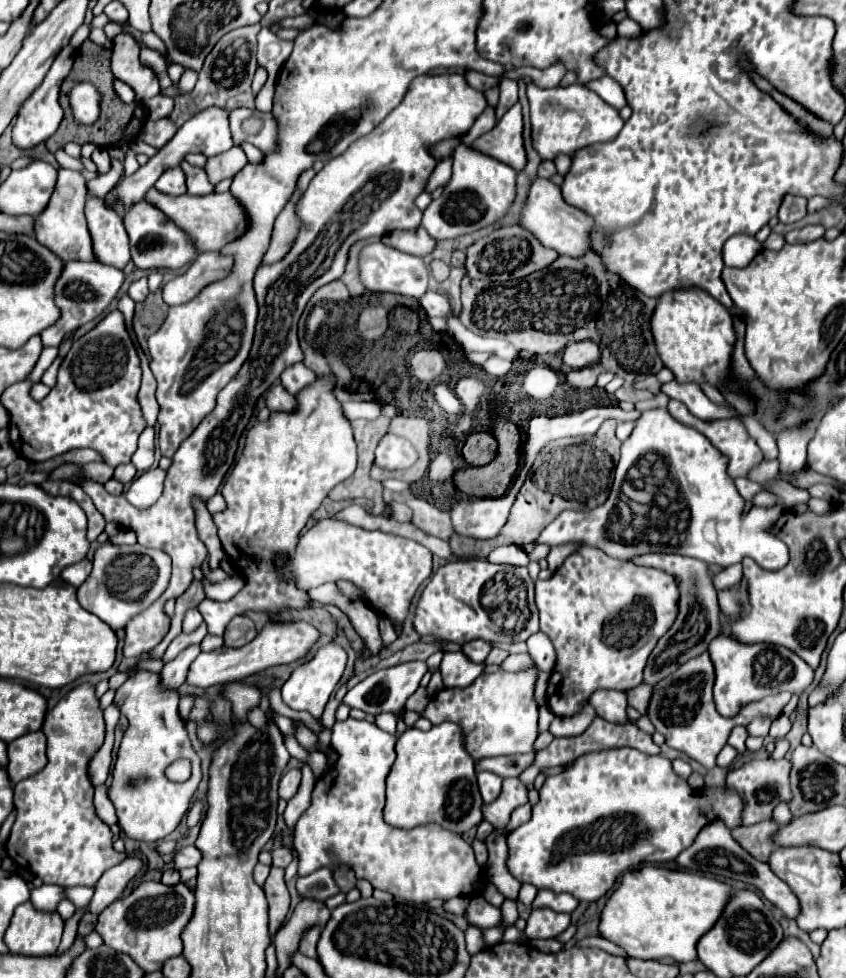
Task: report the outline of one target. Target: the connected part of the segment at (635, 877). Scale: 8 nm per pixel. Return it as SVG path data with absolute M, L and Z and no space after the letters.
M660 866L628 870L602 908L598 932L632 958L660 960L670 956L676 962L690 962L696 960L698 936L714 926L730 892L730 886L692 872Z

